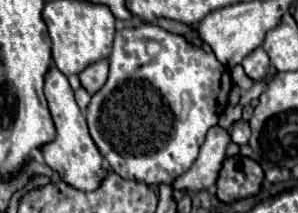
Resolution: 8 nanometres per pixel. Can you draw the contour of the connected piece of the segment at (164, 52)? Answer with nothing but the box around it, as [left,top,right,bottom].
[86,23,232,185]

